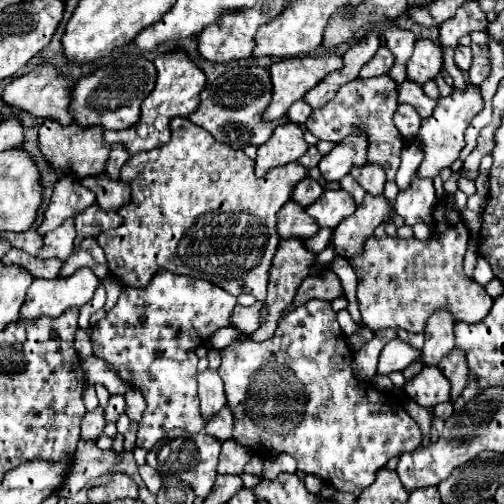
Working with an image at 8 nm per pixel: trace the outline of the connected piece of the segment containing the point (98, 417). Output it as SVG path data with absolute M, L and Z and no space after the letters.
M96 407L94 411L88 411L82 419L82 437L86 441L90 439L98 439L98 435L104 431L104 409L102 407Z

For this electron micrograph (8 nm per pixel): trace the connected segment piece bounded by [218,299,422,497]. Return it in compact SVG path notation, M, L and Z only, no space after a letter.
M310 299L292 309L280 319L274 337L268 341L234 341L222 349L218 373L234 415L234 439L240 445L262 449L272 457L288 453L298 461L298 469L320 477L338 491L358 497L362 489L374 483L376 471L382 469L388 459L422 445L420 427L406 409L402 409L394 397L380 393L370 383L362 383L352 375L352 351L328 301Z

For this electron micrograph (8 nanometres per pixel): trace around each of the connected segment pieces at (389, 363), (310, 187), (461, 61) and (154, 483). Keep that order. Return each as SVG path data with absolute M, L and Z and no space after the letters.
M392 339L380 353L378 373L388 375L392 371L404 371L414 361L422 361L422 351L410 347L400 339Z
M306 177L304 183L300 181L300 183L296 185L296 189L294 189L294 193L292 193L292 199L294 199L296 203L308 207L308 205L312 205L322 193L324 193L322 185L320 185L318 181L314 181L312 177Z
M456 47L456 65L458 65L458 69L460 71L468 71L470 69L470 65L472 65L472 51L470 51L470 47Z
M140 465L140 477L142 477L142 481L146 483L148 491L156 495L156 493L158 493L158 489L160 489L160 485L162 485L160 475L158 475L150 465Z

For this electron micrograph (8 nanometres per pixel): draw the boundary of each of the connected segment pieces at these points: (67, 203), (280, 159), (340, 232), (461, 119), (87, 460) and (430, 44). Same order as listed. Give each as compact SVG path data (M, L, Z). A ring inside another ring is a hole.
M64 173L56 181L54 195L50 199L50 205L44 213L44 221L38 227L38 231L42 235L46 235L48 231L54 231L56 227L62 225L64 219L76 217L80 211L84 211L86 207L90 207L94 203L96 203L96 195L92 195L92 191L88 191L84 185L80 185L76 175Z
M286 123L274 129L272 137L258 147L256 157L256 177L266 175L268 169L282 167L290 161L298 161L308 149L302 137L302 129L296 123Z
M368 195L356 207L356 213L344 219L332 237L332 247L340 257L350 259L354 253L364 249L364 241L372 237L374 229L392 215L392 205L384 195Z
M466 83L464 89L452 87L452 93L448 97L438 99L438 105L436 105L432 117L422 121L422 127L418 133L424 143L424 161L418 167L420 177L434 179L440 173L440 169L450 167L458 159L460 151L464 149L464 131L468 129L470 121L484 109L482 105L484 103L480 99L480 87L472 85L472 83Z
M80 437L78 449L74 453L74 465L72 471L66 477L64 487L58 491L60 497L72 497L80 489L88 487L90 479L102 477L112 463L118 461L118 455L114 451L102 451L96 446L96 442L85 442Z
M418 39L414 45L414 53L406 63L408 79L414 83L424 85L426 81L434 79L444 65L442 47L430 39Z

